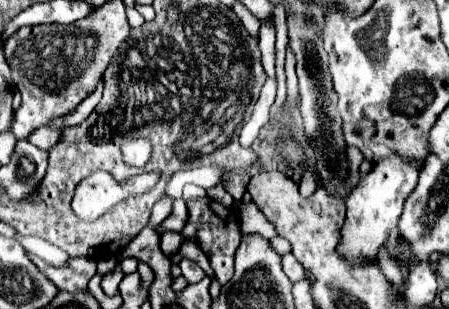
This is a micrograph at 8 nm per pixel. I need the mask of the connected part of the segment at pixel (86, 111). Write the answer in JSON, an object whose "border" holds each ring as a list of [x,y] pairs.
{"border":[[[99,82],[97,88],[91,92],[91,96],[87,96],[87,100],[83,100],[83,104],[79,104],[79,108],[71,112],[71,116],[63,116],[63,120],[51,120],[51,128],[67,128],[67,126],[81,124],[97,106],[97,102],[101,100],[101,94],[103,94],[103,84]]]}

